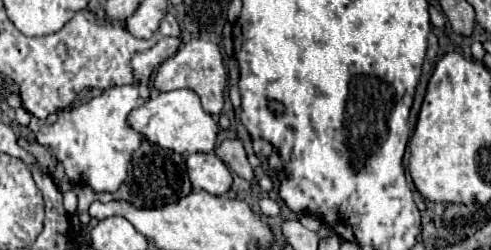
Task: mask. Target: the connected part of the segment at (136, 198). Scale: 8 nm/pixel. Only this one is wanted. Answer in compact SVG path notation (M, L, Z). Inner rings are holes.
M147 139L141 141L141 147L133 153L127 179L111 197L99 197L101 203L109 203L115 199L127 199L133 207L165 207L167 203L175 203L175 199L187 197L193 191L185 161L179 153L171 149L161 149Z

